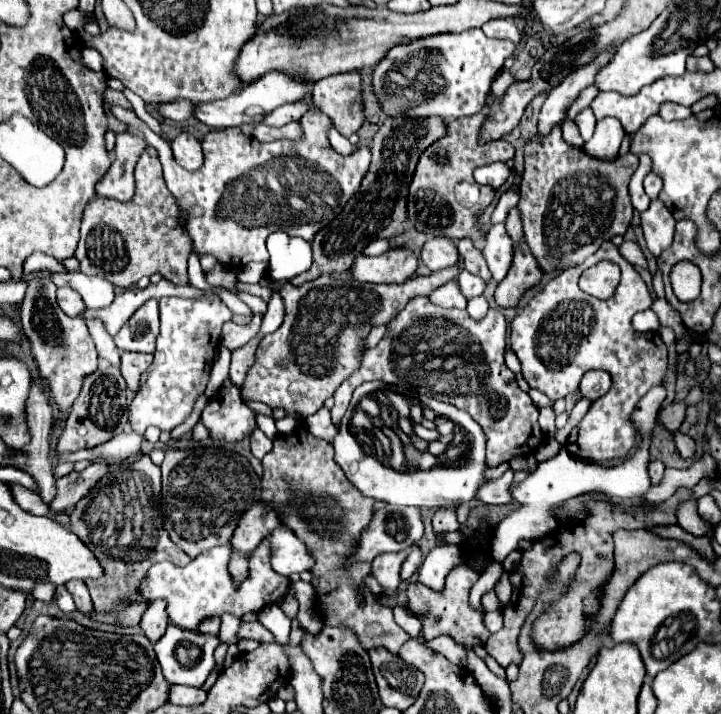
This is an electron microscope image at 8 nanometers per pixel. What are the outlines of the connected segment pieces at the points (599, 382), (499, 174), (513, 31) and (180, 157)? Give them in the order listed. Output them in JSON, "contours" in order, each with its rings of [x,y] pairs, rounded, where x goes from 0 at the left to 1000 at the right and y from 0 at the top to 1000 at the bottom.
{"contours":[[[[840,518],[813,521],[804,535],[807,555],[813,555],[818,560],[829,560],[832,555],[838,555],[843,549],[843,543],[846,543],[846,524]]],[[[685,227],[677,232],[660,235],[660,244],[657,244],[657,252],[663,258],[677,258],[685,266],[691,266],[696,258],[702,258],[705,249],[707,249],[707,235],[699,227]]],[[[682,28],[677,31],[674,36],[669,36],[669,45],[677,50],[677,53],[693,53],[693,56],[710,56],[713,62],[721,59],[721,45],[718,39],[713,36],[710,28]]],[[[252,185],[244,196],[239,196],[239,213],[241,224],[258,238],[275,238],[283,227],[277,196],[261,185]]]]}

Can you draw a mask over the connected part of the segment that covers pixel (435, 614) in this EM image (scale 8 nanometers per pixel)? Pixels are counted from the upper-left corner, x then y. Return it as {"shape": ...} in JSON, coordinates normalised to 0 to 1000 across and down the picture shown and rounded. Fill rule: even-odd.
{"shape":[[[644,787],[644,790],[635,790],[632,796],[627,796],[627,801],[617,811],[616,826],[610,832],[605,832],[602,826],[596,826],[588,818],[580,818],[580,815],[566,818],[566,824],[563,824],[563,832],[566,832],[566,840],[569,840],[566,854],[585,868],[588,896],[599,896],[599,894],[605,894],[610,888],[624,888],[638,905],[641,902],[649,902],[649,905],[671,902],[677,896],[680,885],[671,880],[669,860],[657,857],[649,849],[649,829],[652,829],[655,818],[663,810],[666,810],[666,804]],[[585,857],[588,857],[588,863],[585,863]]]}

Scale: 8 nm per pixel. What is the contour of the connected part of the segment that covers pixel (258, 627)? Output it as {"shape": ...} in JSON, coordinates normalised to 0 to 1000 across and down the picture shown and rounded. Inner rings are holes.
{"shape":[[[333,871],[327,894],[350,894],[358,899],[380,899],[380,891],[374,882],[369,882],[361,871]]]}

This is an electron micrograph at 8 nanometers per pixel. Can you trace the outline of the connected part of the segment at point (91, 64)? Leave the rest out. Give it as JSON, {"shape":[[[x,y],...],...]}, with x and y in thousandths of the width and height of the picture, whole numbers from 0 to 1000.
{"shape":[[[117,67],[114,70],[114,87],[117,87],[117,92],[122,92],[125,98],[133,98],[133,101],[144,95],[141,92],[141,78],[133,76],[130,67]]]}

